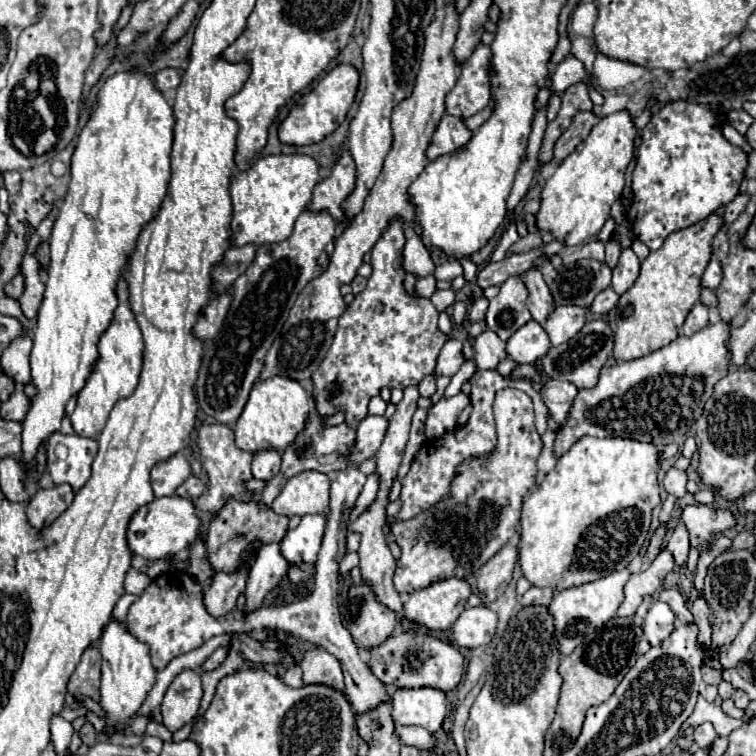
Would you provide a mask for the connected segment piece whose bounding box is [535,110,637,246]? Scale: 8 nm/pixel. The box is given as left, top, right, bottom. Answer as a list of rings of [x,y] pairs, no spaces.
[[[627,110],[609,114],[593,126],[589,136],[575,148],[541,190],[541,208],[535,214],[535,226],[551,232],[555,240],[565,246],[581,246],[599,234],[611,204],[619,200],[625,186],[625,170],[633,158],[633,140],[637,128]]]

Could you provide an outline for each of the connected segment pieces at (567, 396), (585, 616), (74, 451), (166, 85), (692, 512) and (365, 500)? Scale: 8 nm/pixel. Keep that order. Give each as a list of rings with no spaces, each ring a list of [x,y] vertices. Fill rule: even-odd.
[[[547,380],[541,388],[541,398],[545,402],[545,406],[549,408],[549,412],[553,414],[557,424],[563,424],[563,420],[567,418],[567,408],[571,406],[571,400],[575,398],[577,388],[573,384],[561,382],[561,380]]]
[[[625,568],[625,570],[613,572],[611,576],[605,576],[603,580],[595,580],[591,584],[569,588],[553,596],[547,610],[553,616],[553,626],[555,626],[553,638],[559,646],[561,656],[571,654],[577,644],[581,644],[591,632],[599,630],[607,620],[615,616],[619,604],[623,602],[623,584],[627,582],[627,576],[629,576],[629,570]]]
[[[53,432],[47,448],[47,470],[55,484],[71,484],[77,492],[89,480],[97,440]]]
[[[163,68],[161,72],[157,72],[155,80],[157,80],[157,88],[159,88],[161,92],[165,92],[165,90],[171,90],[171,88],[177,88],[177,86],[179,86],[181,74],[179,74],[179,70],[175,70],[175,68]]]
[[[691,504],[685,506],[681,512],[679,522],[685,524],[687,532],[689,532],[689,540],[691,546],[703,546],[705,542],[709,542],[715,534],[733,528],[737,518],[733,516],[733,512],[723,510],[723,508],[713,508],[713,506],[703,506],[703,504]]]
[[[373,472],[373,474],[369,474],[367,476],[367,482],[365,482],[365,488],[363,488],[363,492],[361,492],[361,496],[357,498],[357,504],[355,504],[355,510],[351,512],[351,518],[357,518],[373,500],[375,500],[375,496],[377,496],[377,492],[379,492],[379,474],[377,472]]]

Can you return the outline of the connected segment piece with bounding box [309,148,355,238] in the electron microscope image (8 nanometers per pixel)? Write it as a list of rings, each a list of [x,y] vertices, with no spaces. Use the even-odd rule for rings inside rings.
[[[341,148],[341,156],[331,166],[331,174],[315,184],[311,206],[309,206],[311,210],[327,210],[335,218],[335,222],[337,222],[335,236],[337,238],[345,230],[345,226],[343,226],[345,216],[341,210],[341,200],[345,196],[349,196],[353,192],[353,188],[355,188],[355,162],[353,162],[349,150]]]

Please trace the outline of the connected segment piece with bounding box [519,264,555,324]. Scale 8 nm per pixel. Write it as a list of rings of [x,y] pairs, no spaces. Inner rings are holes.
[[[531,266],[527,272],[521,272],[519,278],[525,282],[527,290],[529,290],[529,298],[527,298],[527,308],[531,312],[531,316],[543,324],[543,320],[551,314],[551,308],[555,308],[549,288],[541,276],[539,266]]]

